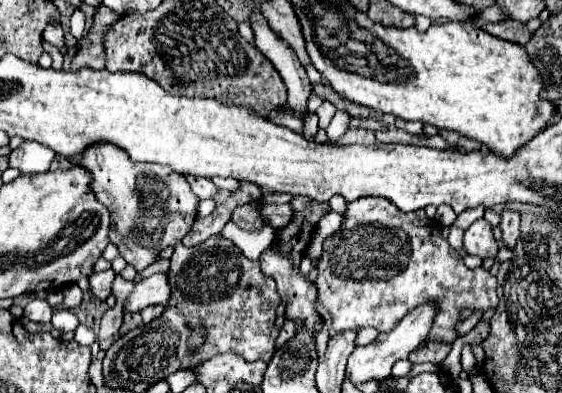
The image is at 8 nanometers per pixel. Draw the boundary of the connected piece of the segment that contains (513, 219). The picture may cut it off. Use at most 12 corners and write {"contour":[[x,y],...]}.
{"contour":[[504,209],[500,229],[512,249],[520,233],[520,213]]}

